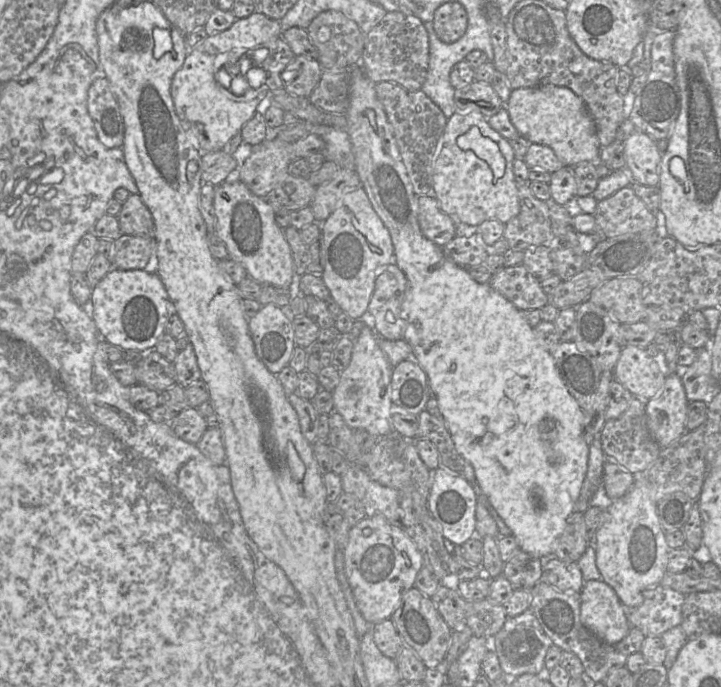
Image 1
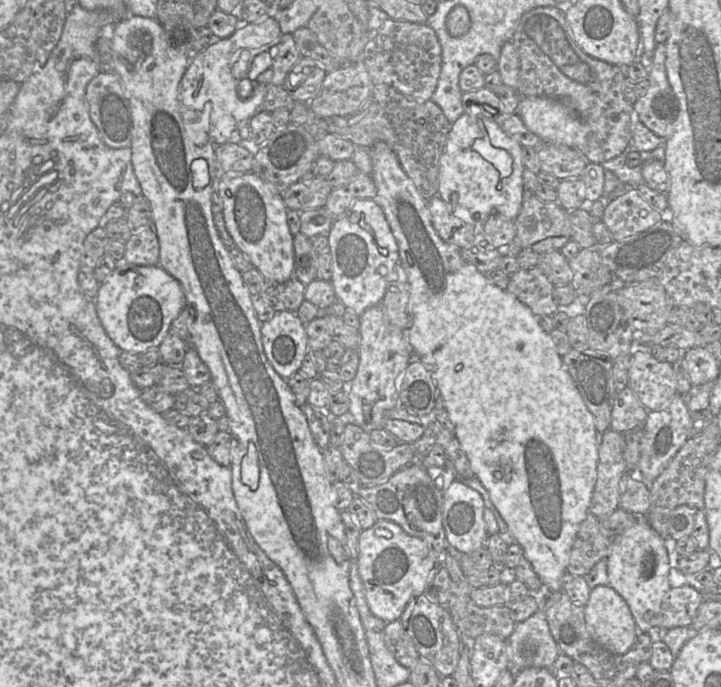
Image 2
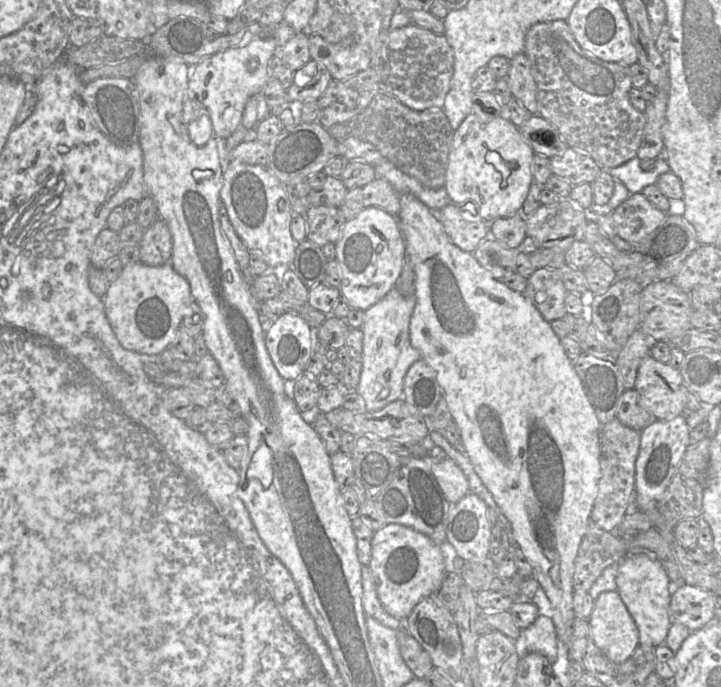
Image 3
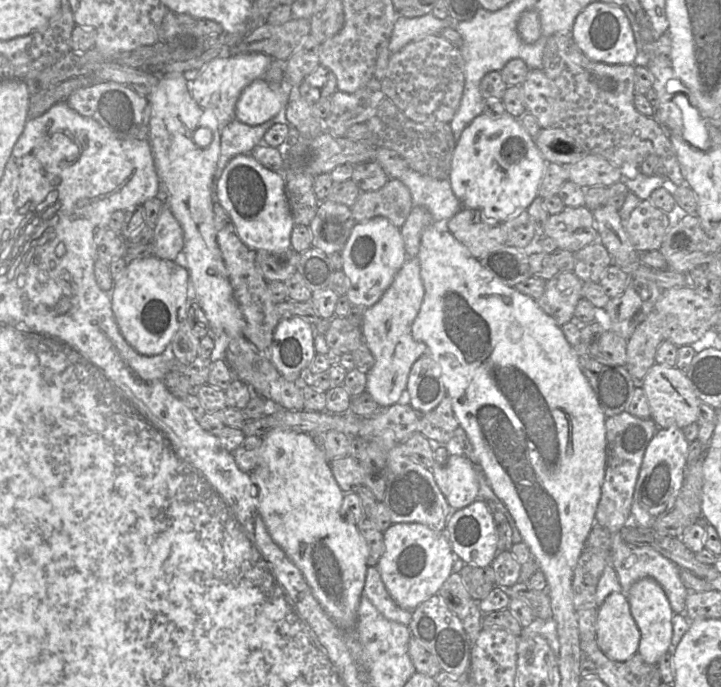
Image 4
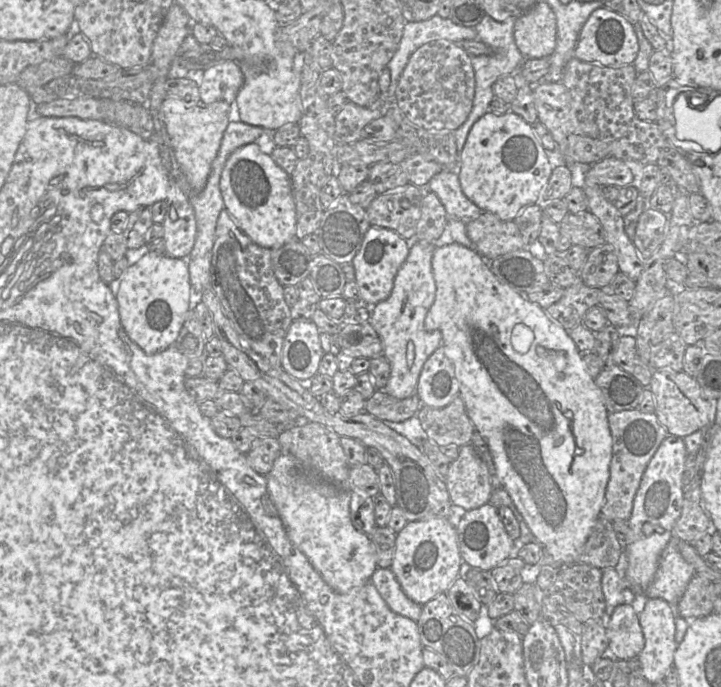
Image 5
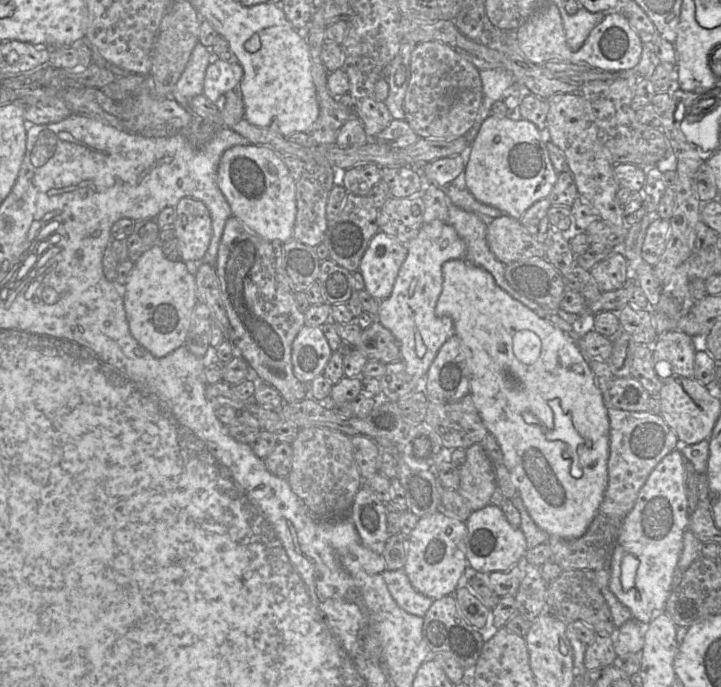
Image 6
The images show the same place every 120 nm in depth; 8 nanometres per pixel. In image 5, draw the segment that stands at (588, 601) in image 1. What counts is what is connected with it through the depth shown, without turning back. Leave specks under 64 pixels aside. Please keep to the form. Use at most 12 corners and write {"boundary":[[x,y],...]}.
{"boundary":[[638,604],[605,619],[608,654],[637,659],[644,647]]}

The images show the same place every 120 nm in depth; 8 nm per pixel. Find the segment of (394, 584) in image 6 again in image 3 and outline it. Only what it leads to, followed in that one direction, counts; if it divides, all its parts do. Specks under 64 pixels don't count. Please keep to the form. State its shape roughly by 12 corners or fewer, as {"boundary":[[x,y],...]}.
{"boundary":[[369,565],[361,566],[366,615],[398,630],[403,621],[382,606]]}

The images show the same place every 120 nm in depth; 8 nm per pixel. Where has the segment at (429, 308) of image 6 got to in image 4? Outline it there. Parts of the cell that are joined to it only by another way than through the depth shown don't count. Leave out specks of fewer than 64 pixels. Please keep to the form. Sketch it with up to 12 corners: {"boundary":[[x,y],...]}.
{"boundary":[[408,258],[360,328],[375,359],[366,391],[399,402],[428,352],[411,333],[424,293]]}

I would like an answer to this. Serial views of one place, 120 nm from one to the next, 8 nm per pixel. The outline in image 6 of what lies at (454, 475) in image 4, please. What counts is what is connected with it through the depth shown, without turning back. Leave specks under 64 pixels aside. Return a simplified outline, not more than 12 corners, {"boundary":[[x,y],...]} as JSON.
{"boundary":[[484,447],[466,449],[457,492],[471,510],[490,504],[497,489]]}

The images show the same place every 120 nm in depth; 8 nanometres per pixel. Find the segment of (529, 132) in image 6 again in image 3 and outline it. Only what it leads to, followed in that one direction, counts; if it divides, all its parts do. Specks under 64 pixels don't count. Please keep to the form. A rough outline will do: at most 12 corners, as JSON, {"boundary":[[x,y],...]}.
{"boundary":[[470,114],[444,187],[486,222],[521,213],[534,154],[519,127]]}

